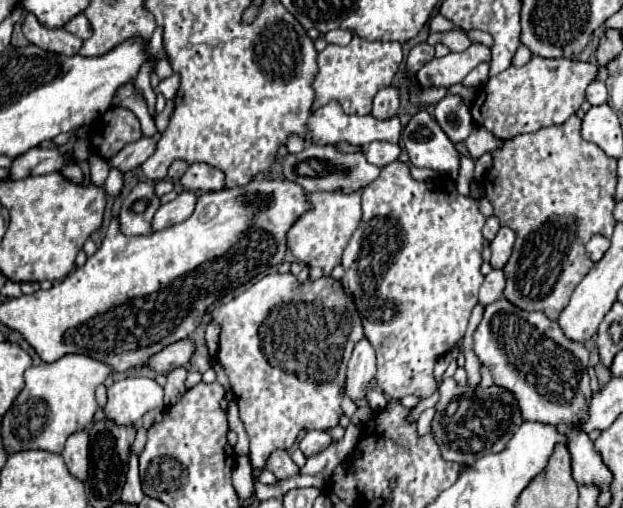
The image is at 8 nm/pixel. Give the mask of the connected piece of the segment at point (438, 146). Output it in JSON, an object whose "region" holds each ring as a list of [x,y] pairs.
{"region":[[[419,110],[409,120],[401,138],[405,152],[417,168],[435,170],[451,180],[457,178],[461,156],[441,126],[425,110]]]}

